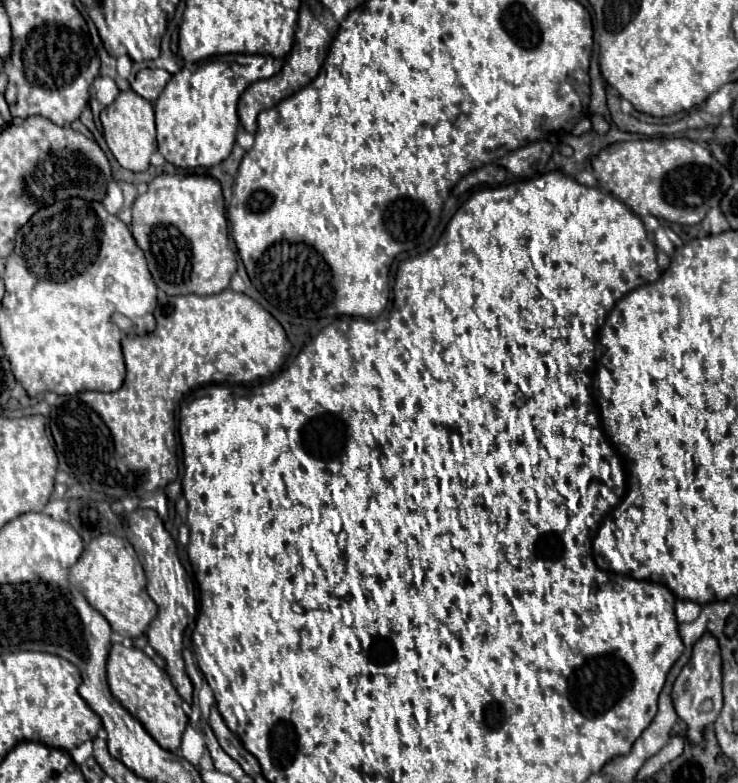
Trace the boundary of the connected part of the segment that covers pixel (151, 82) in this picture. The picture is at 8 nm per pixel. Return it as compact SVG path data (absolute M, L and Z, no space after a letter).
M141 69L131 83L131 89L147 101L155 101L169 79L171 75L165 69Z

